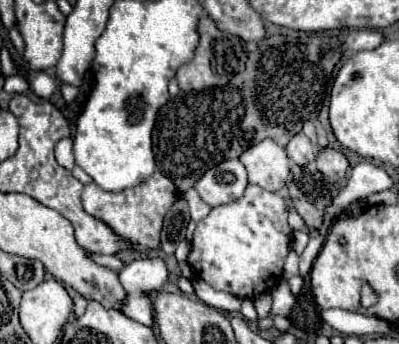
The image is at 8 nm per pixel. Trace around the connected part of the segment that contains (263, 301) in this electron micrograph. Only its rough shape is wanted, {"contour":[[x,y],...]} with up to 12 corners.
{"contour":[[261,293],[255,299],[259,317],[269,315],[271,299],[269,293]]}

